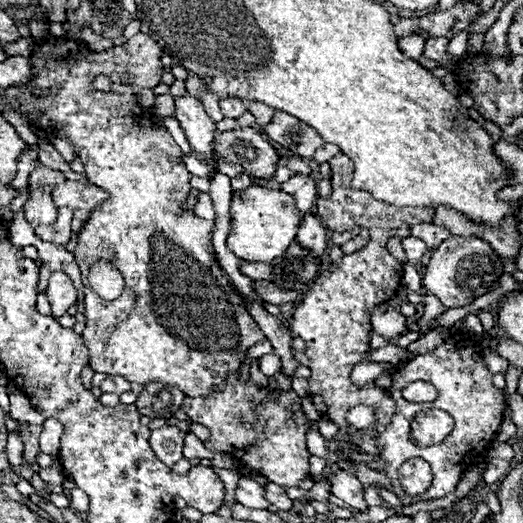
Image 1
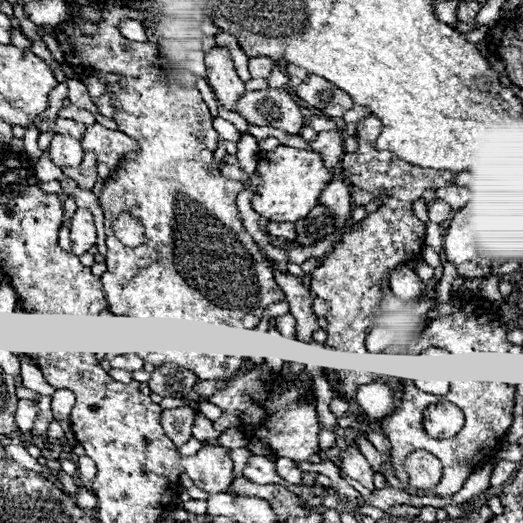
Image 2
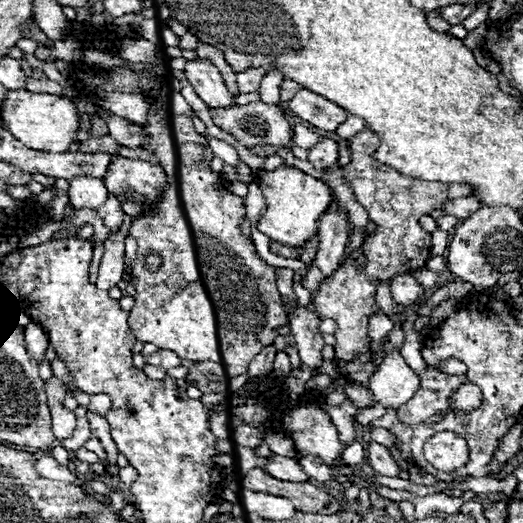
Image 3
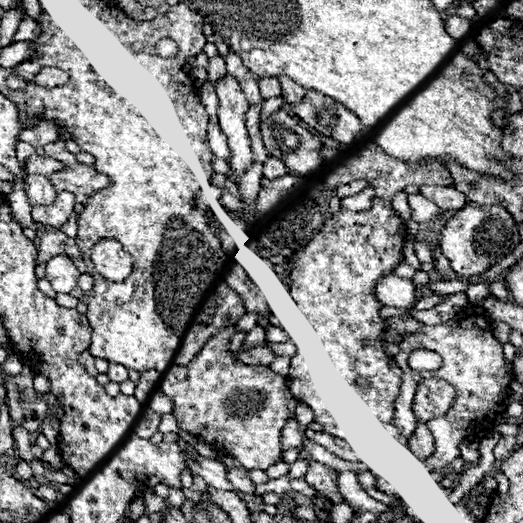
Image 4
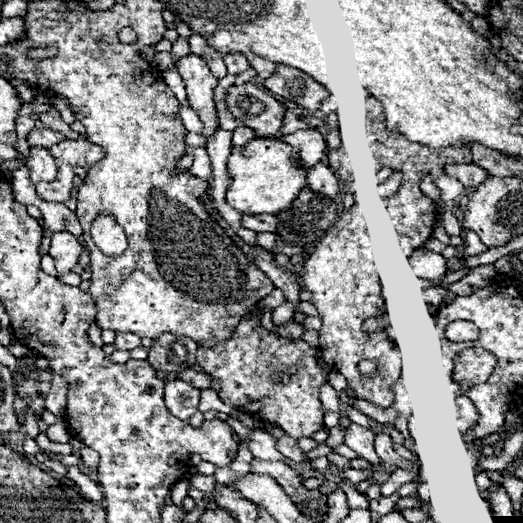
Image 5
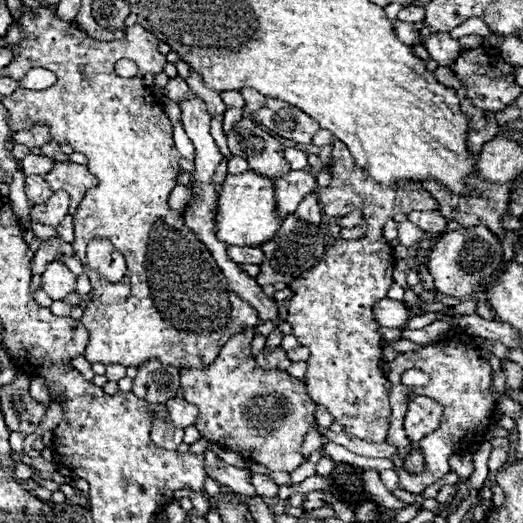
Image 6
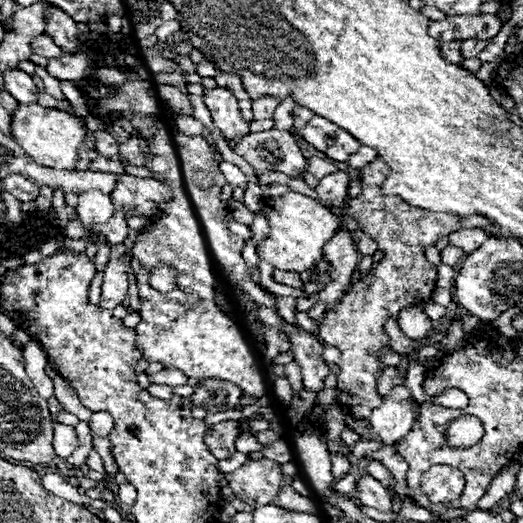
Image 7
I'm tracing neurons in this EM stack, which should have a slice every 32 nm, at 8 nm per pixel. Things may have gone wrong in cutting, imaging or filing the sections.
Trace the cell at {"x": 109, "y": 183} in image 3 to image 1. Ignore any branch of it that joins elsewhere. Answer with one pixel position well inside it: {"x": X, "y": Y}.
{"x": 84, "y": 198}

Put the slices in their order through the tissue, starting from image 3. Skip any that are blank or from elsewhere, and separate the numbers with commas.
3, 7, 2, 1, 5, 4, 6

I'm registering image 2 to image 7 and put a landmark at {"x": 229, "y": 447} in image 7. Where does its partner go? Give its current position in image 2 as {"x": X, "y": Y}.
{"x": 186, "y": 433}

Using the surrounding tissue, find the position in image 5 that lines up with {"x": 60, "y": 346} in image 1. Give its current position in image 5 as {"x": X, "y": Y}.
{"x": 66, "y": 304}

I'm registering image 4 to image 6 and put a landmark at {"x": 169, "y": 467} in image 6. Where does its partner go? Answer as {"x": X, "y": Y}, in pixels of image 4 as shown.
{"x": 145, "y": 454}

